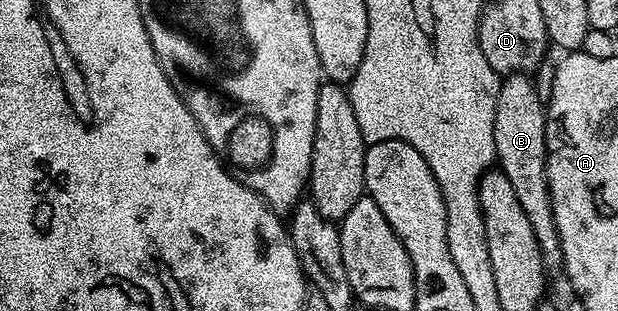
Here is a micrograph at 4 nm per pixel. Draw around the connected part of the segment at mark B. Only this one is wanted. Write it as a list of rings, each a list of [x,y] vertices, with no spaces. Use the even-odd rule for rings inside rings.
[[[512,73],[500,80],[497,115],[493,119],[493,143],[498,172],[503,173],[505,179],[509,179],[513,192],[517,194],[521,211],[525,211],[529,227],[533,227],[533,235],[537,235],[544,266],[554,271],[563,264],[563,252],[547,186],[547,110],[544,98],[539,98],[531,80],[525,73]]]

